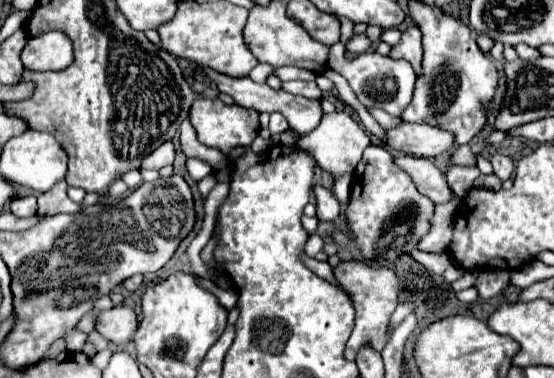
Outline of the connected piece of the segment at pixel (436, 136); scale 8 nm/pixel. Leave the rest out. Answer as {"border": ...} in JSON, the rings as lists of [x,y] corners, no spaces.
{"border":[[[403,123],[397,129],[387,131],[387,145],[395,151],[415,157],[437,157],[455,145],[455,135],[433,125]]]}

